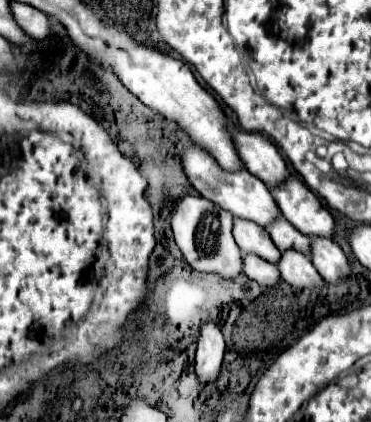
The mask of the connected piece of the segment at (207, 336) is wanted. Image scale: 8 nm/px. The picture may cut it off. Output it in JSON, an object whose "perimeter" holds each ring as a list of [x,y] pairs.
{"perimeter":[[[213,321],[203,323],[199,331],[197,357],[195,357],[195,369],[197,369],[199,381],[205,383],[219,375],[223,353],[225,353],[225,339],[221,333],[221,327]]]}

